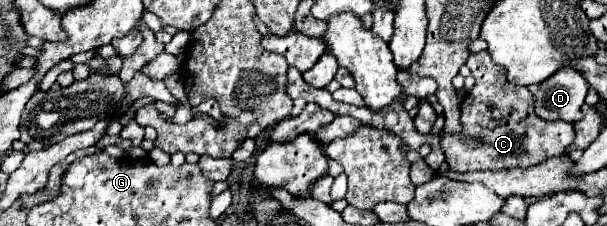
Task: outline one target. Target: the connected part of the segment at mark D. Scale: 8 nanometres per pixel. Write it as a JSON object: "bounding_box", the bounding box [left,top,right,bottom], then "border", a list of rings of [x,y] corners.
{"bounding_box":[535,67,589,123],"border":[[[561,67],[549,79],[539,85],[535,113],[545,121],[569,121],[575,123],[583,117],[581,105],[585,103],[589,83],[577,69]]]}

